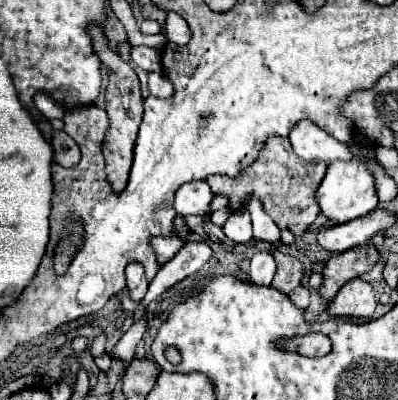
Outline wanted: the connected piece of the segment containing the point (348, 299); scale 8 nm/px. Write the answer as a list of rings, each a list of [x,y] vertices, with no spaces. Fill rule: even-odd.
[[[356,277],[336,293],[326,311],[334,317],[370,317],[376,303],[378,301],[372,285]]]

